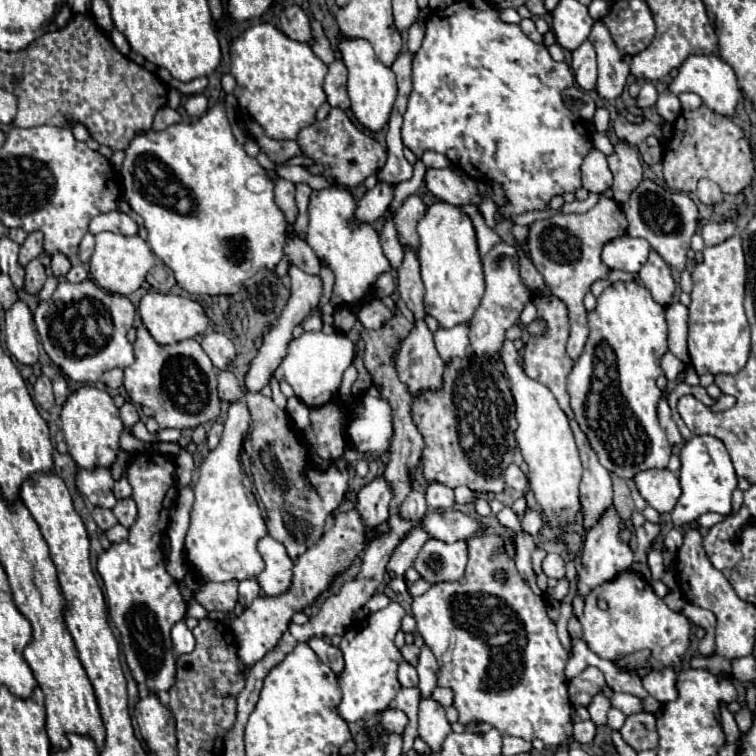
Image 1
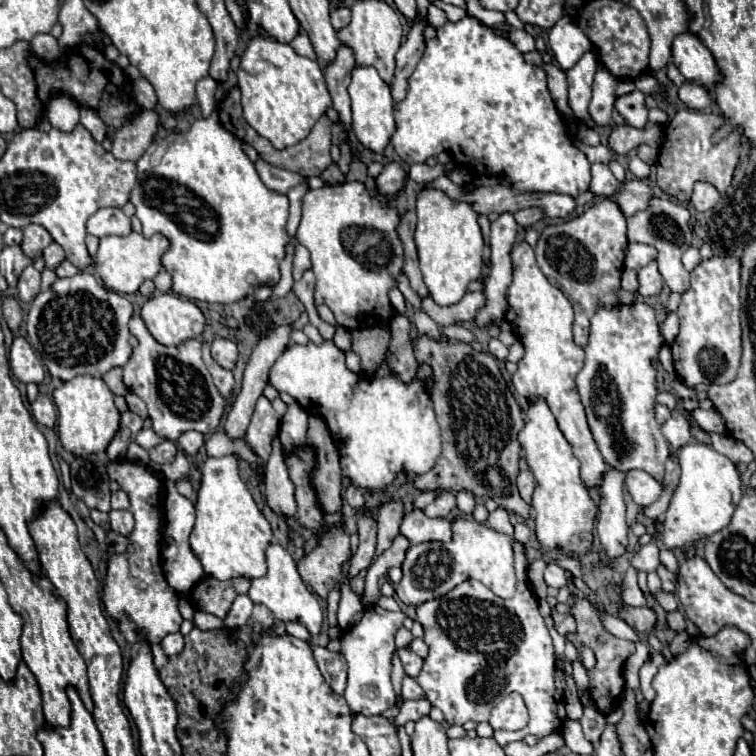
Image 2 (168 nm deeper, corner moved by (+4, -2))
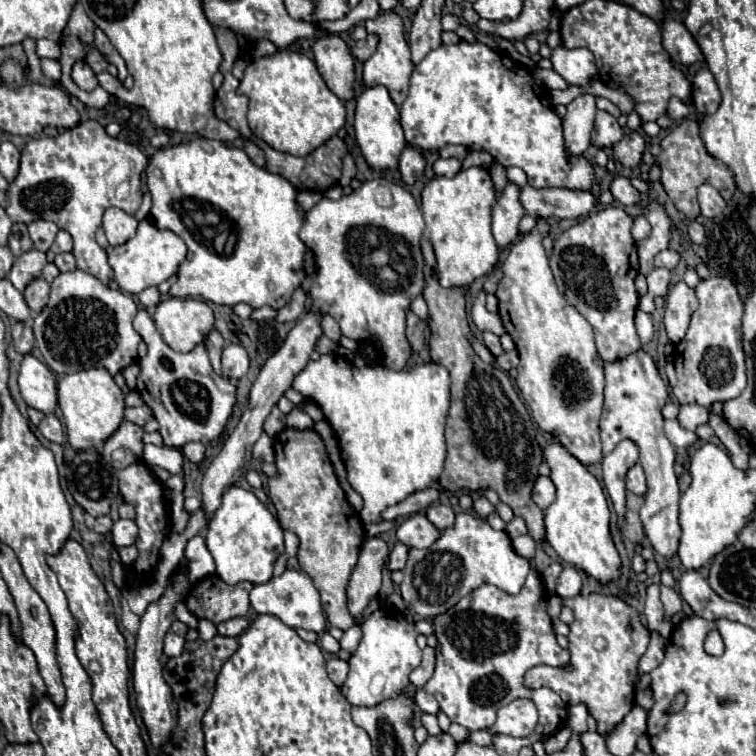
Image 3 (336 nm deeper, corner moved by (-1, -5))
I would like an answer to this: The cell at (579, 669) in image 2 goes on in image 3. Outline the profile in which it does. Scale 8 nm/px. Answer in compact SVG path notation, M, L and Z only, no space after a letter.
M579 703L579 705L571 705L569 707L569 727L573 731L579 731L579 733L585 733L587 731L587 717L589 717L589 711L587 711L587 705L585 703Z

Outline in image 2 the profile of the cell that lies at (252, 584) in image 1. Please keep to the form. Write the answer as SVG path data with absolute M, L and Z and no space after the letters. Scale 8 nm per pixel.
M244 594L238 596L238 598L234 600L234 604L232 604L228 616L222 620L224 626L226 626L226 628L232 628L232 630L246 626L248 620L250 620L252 608L254 608L254 604L252 604L252 600L250 600L248 596L244 596Z

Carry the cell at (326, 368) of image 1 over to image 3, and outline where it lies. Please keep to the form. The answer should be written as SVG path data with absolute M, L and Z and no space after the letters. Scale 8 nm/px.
M321 355L317 361L311 359L305 369L295 375L293 389L299 391L303 399L319 405L325 419L335 429L349 473L349 483L365 501L365 507L361 509L361 519L365 523L381 521L379 513L385 507L437 483L447 455L443 433L449 409L449 373L443 365L425 363L401 371L393 371L385 365L357 369L337 355Z

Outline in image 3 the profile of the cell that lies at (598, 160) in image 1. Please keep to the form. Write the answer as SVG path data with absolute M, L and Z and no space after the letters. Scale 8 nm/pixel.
M617 175L609 183L609 191L613 193L615 201L619 201L621 205L635 205L635 203L639 203L639 191L629 183L627 177Z

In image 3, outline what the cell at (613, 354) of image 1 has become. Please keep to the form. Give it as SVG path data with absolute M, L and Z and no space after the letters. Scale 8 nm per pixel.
M645 347L621 357L613 363L605 363L605 401L599 419L603 455L611 453L623 439L633 441L639 447L639 465L647 475L647 495L641 509L641 523L653 549L665 557L675 555L679 545L679 485L673 469L675 449L663 433L661 407L667 401L667 385L659 375L659 369Z

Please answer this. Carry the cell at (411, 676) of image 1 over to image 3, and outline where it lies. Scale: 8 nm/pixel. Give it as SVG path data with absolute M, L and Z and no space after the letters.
M417 689L415 691L415 703L417 703L417 707L421 709L421 711L425 711L425 713L439 713L439 703L435 701L435 697L431 697L429 693L425 693L423 689Z

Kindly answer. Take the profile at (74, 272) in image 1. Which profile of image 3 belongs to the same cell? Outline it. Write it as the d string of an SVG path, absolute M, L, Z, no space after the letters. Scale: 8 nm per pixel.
M61 253L61 255L57 255L53 263L57 265L57 269L59 269L61 273L65 273L65 271L73 271L73 269L77 267L77 265L75 265L75 257L73 257L71 253Z

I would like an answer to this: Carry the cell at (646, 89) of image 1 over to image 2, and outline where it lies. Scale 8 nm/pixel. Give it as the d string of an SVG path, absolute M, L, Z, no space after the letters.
M634 90L614 102L616 112L634 128L644 128L648 122L648 110L644 106L644 94Z

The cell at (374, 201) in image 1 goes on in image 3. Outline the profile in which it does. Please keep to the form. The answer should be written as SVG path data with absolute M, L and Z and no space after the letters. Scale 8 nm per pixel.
M409 145L403 149L401 157L399 157L399 173L405 185L413 185L425 169L425 159L419 153L419 149L411 149Z

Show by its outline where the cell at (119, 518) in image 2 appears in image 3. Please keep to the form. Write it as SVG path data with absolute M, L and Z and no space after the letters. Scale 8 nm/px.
M119 519L113 529L113 543L115 547L127 547L127 545L133 545L135 539L137 539L137 523L131 521L131 519Z

